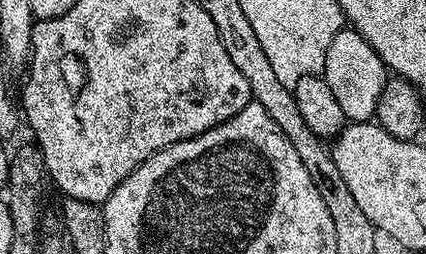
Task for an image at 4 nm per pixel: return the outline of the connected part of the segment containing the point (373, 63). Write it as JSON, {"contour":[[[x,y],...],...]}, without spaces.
{"contour":[[[343,28],[332,38],[332,43],[325,52],[325,70],[322,77],[331,87],[332,94],[335,95],[347,121],[367,123],[374,116],[380,94],[383,93],[388,69],[362,35],[354,29]]]}

